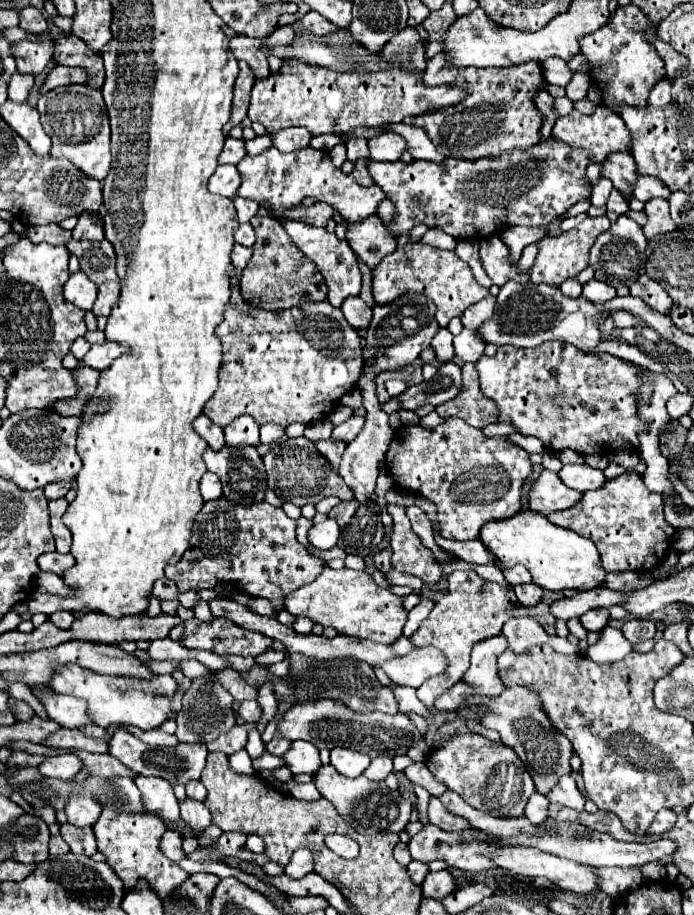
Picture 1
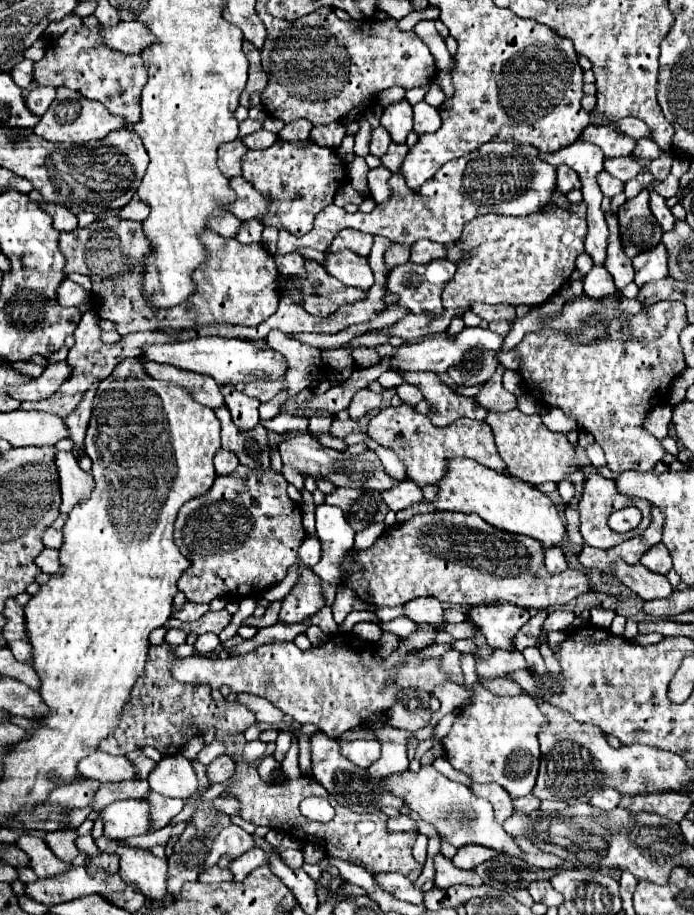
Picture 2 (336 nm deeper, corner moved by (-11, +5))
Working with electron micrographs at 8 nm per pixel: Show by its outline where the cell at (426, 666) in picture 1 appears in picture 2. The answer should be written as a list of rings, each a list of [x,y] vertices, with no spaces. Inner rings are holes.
[[[495,651],[489,659],[475,659],[475,673],[485,679],[507,677],[519,669],[525,669],[525,659],[519,651]]]

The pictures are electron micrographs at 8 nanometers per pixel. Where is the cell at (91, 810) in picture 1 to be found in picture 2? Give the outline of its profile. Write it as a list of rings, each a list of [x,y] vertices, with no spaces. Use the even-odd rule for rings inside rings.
[[[113,801],[101,813],[103,835],[109,839],[127,839],[149,831],[147,801]]]

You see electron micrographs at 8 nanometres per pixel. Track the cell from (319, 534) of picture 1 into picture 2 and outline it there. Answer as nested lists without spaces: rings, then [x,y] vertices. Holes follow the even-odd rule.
[[[321,505],[315,511],[317,515],[317,537],[323,547],[323,555],[313,571],[333,587],[343,579],[345,557],[353,551],[353,529],[349,527],[343,511],[339,507]]]

